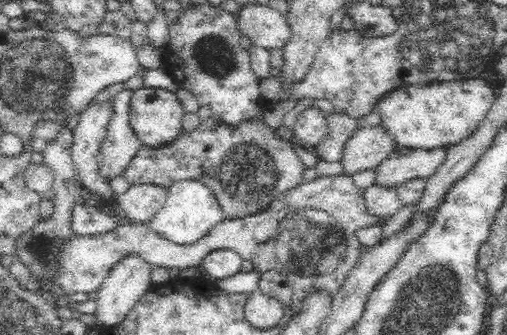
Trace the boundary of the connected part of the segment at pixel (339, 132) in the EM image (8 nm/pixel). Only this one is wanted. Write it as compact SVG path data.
M332 113L327 116L328 135L320 144L316 144L312 150L319 160L341 161L344 146L359 131L357 119L346 114Z

